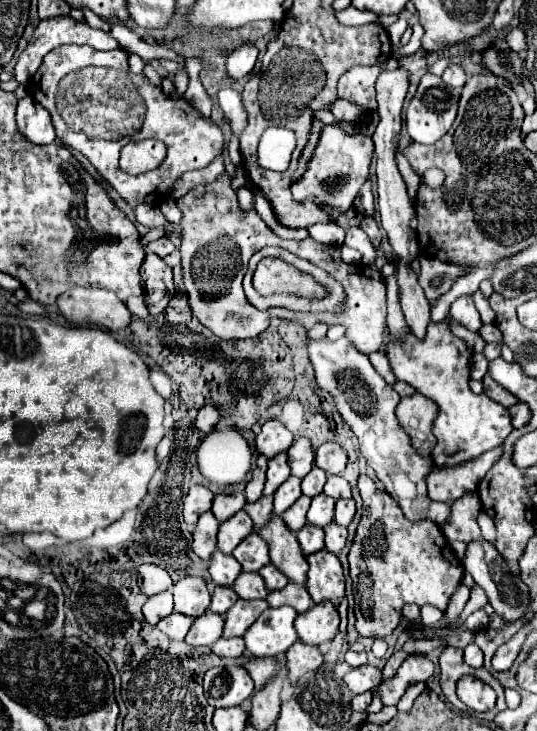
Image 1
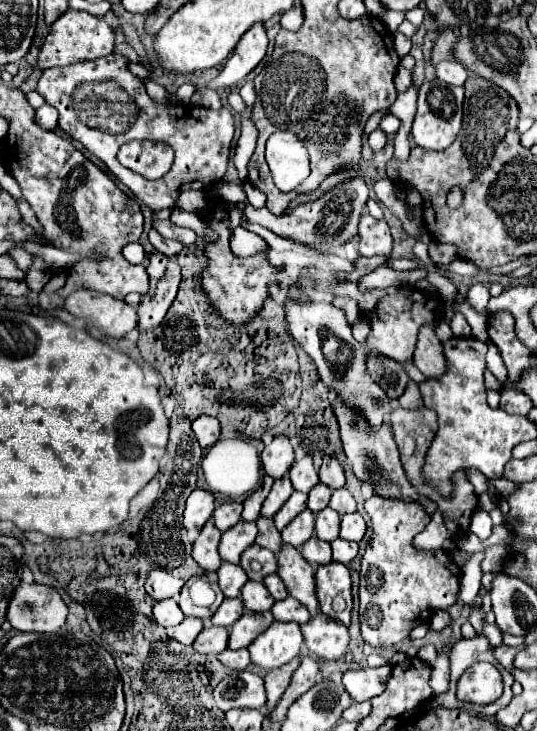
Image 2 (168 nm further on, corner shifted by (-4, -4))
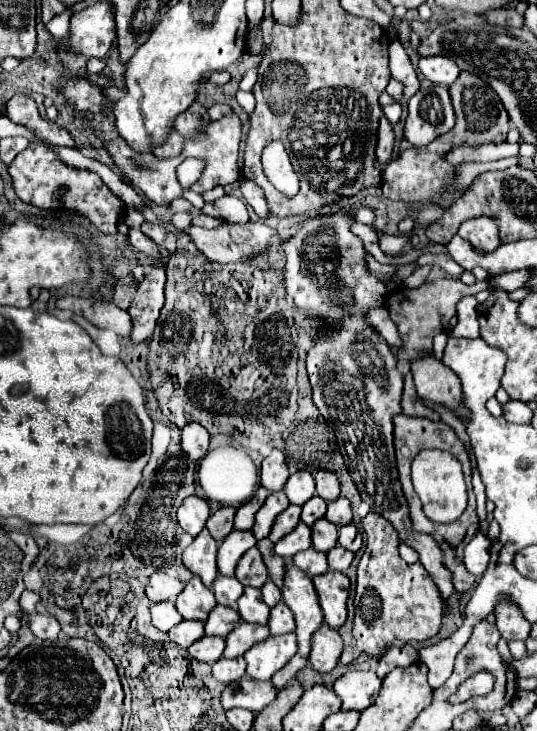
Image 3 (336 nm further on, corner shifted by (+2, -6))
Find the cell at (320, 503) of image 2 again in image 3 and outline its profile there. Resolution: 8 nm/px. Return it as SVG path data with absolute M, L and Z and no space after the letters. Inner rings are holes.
M312 496L304 506L302 506L302 522L312 526L318 518L326 514L326 502L320 500L318 496Z

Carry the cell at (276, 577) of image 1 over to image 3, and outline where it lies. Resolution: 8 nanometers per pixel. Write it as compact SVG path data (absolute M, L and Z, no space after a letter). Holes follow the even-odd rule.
M268 580L268 582L260 588L260 592L262 592L262 596L264 596L264 602L266 602L270 608L276 606L276 604L282 600L282 594L280 594L278 586L276 586L272 580Z

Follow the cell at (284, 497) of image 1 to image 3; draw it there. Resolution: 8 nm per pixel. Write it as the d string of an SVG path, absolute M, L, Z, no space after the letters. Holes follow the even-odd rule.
M290 504L290 506L280 514L280 518L276 518L276 522L274 522L274 526L272 526L268 538L270 538L272 542L278 542L282 536L286 536L288 532L292 532L298 522L300 522L300 506Z

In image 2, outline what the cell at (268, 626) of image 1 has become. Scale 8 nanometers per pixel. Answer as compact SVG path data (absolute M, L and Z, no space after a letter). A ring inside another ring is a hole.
M276 620L248 648L252 662L264 670L274 670L288 664L294 656L300 654L300 650L302 650L300 626L294 622L280 624Z

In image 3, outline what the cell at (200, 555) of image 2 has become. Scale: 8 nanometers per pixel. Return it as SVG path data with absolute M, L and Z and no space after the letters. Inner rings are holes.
M204 528L194 542L184 550L184 566L194 574L200 576L202 582L210 588L212 582L218 576L218 568L216 568L216 550L218 550L218 542L208 534L208 530Z

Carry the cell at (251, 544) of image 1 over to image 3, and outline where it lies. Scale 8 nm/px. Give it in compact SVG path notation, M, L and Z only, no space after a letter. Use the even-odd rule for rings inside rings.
M258 548L248 550L238 566L236 566L236 578L244 584L244 586L254 586L254 588L262 588L262 584L268 580L268 570L264 566L264 560L258 552Z

